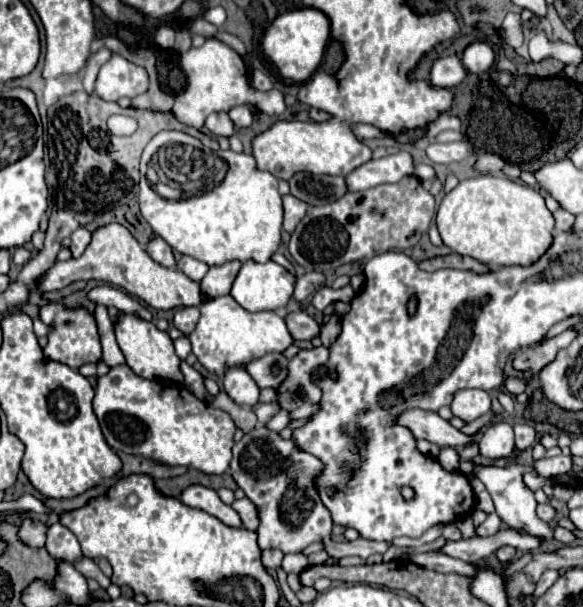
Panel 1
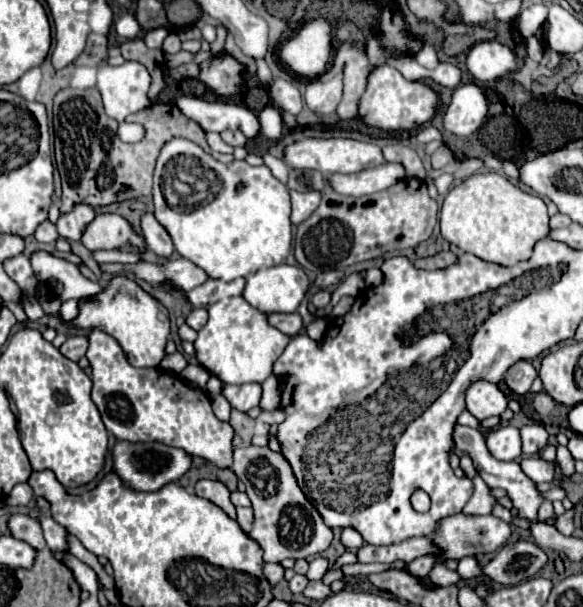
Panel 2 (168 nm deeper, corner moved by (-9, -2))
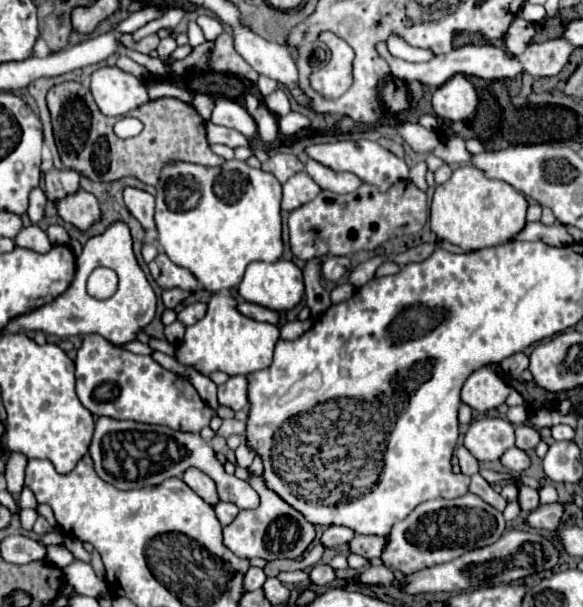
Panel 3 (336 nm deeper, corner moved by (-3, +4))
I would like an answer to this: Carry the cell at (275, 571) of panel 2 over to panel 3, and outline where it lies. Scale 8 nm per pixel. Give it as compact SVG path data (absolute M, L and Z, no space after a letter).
M249 568L243 584L247 584L247 590L257 590L265 584L267 580L267 574L263 572L263 568Z

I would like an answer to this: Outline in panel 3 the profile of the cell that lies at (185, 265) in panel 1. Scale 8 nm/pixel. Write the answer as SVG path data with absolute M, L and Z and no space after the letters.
M165 252L157 254L155 260L149 262L149 272L161 288L187 288L191 292L199 288L197 278L187 268L173 264Z

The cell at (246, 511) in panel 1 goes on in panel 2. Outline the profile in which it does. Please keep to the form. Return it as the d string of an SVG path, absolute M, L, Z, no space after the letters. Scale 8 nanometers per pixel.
M237 508L237 524L241 526L243 532L249 532L251 524L253 524L253 510L251 508Z

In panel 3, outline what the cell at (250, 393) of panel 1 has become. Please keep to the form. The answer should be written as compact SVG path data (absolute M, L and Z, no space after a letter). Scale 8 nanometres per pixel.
M231 376L225 384L219 386L219 404L229 406L235 412L245 408L247 404L247 378L245 376Z

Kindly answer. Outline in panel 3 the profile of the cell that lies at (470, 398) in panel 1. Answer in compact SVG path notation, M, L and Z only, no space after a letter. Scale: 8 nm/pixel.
M479 368L463 384L461 400L479 414L487 414L501 406L509 392L511 386L507 386L491 368Z

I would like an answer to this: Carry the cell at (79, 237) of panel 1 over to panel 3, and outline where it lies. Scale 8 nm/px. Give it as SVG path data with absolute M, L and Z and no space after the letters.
M53 168L43 178L45 178L45 194L53 204L57 204L59 200L63 200L71 194L77 194L81 190L77 172L67 172L67 170L55 170Z

